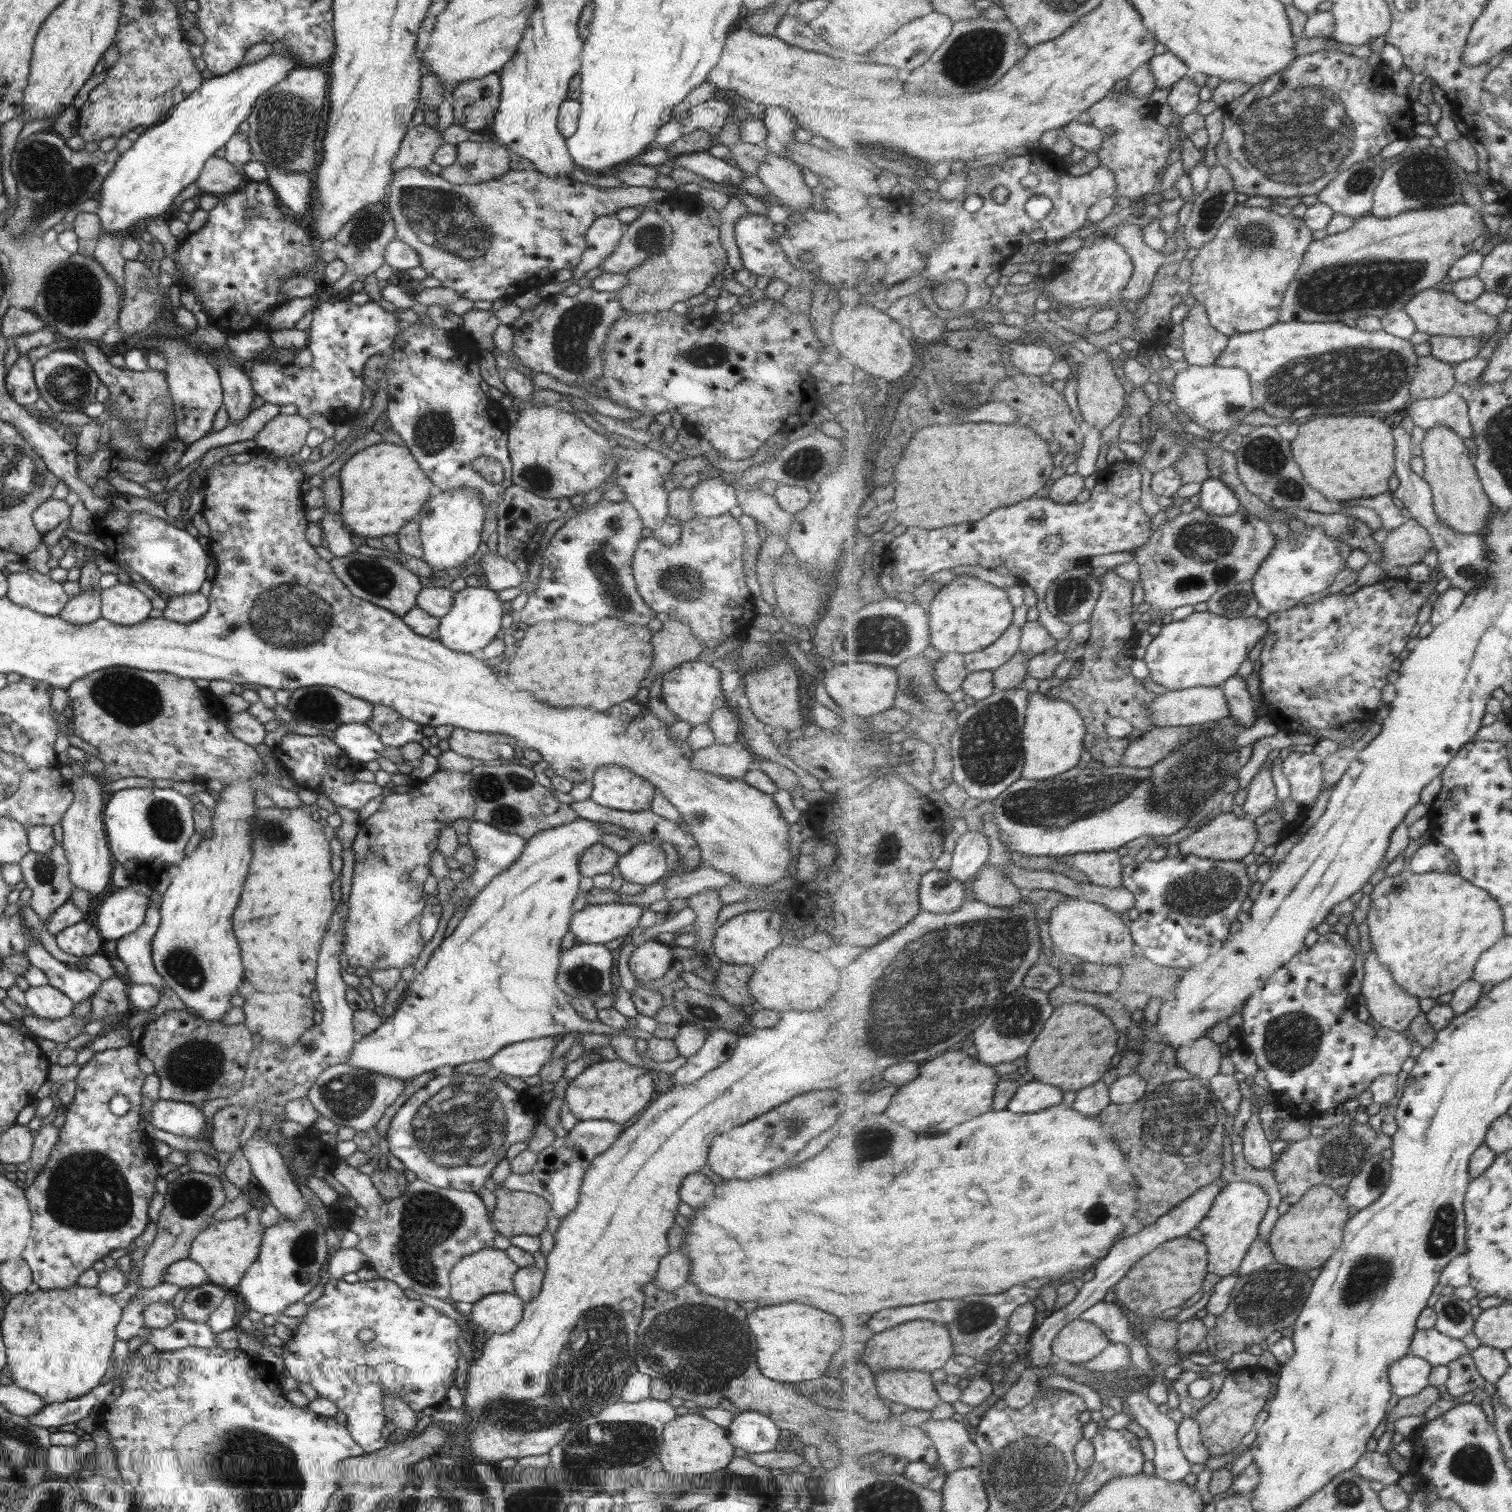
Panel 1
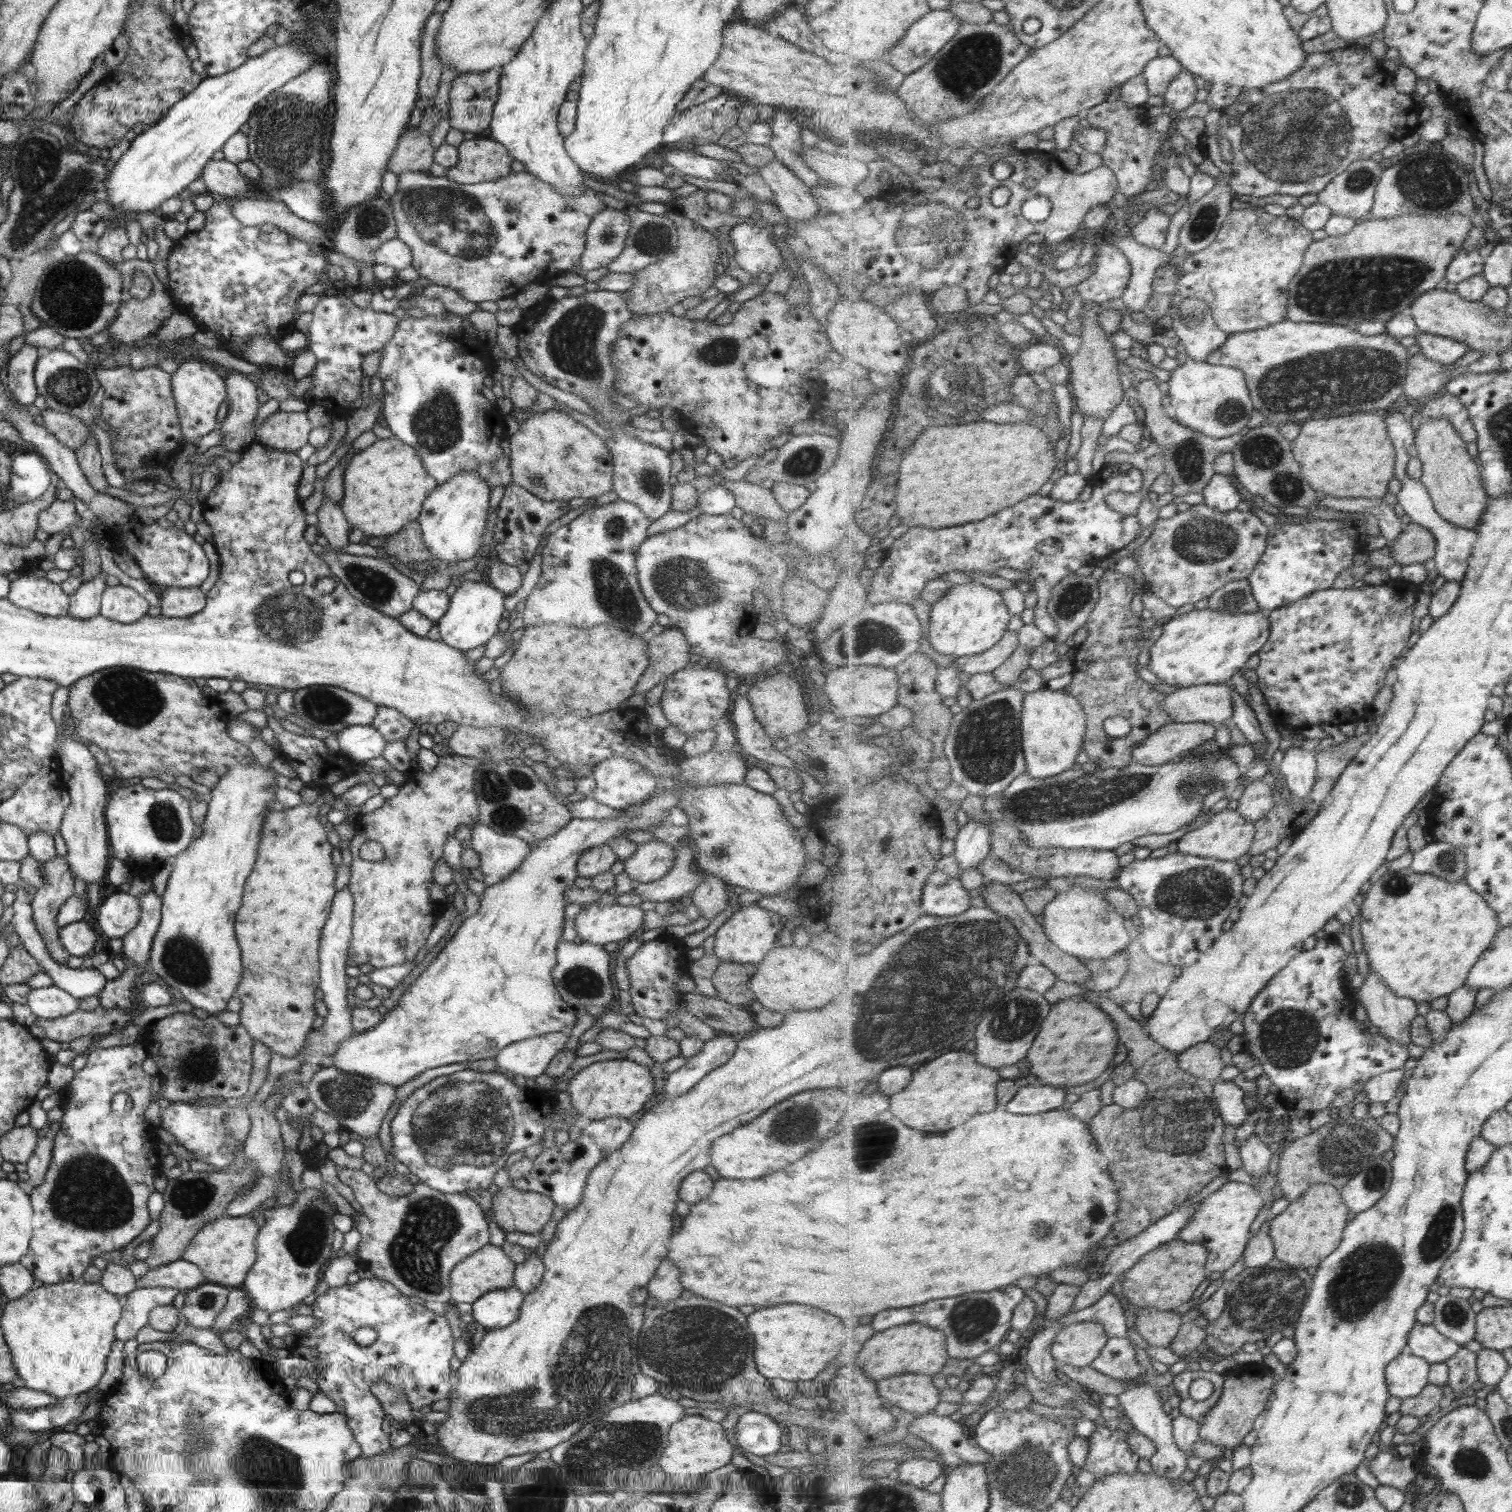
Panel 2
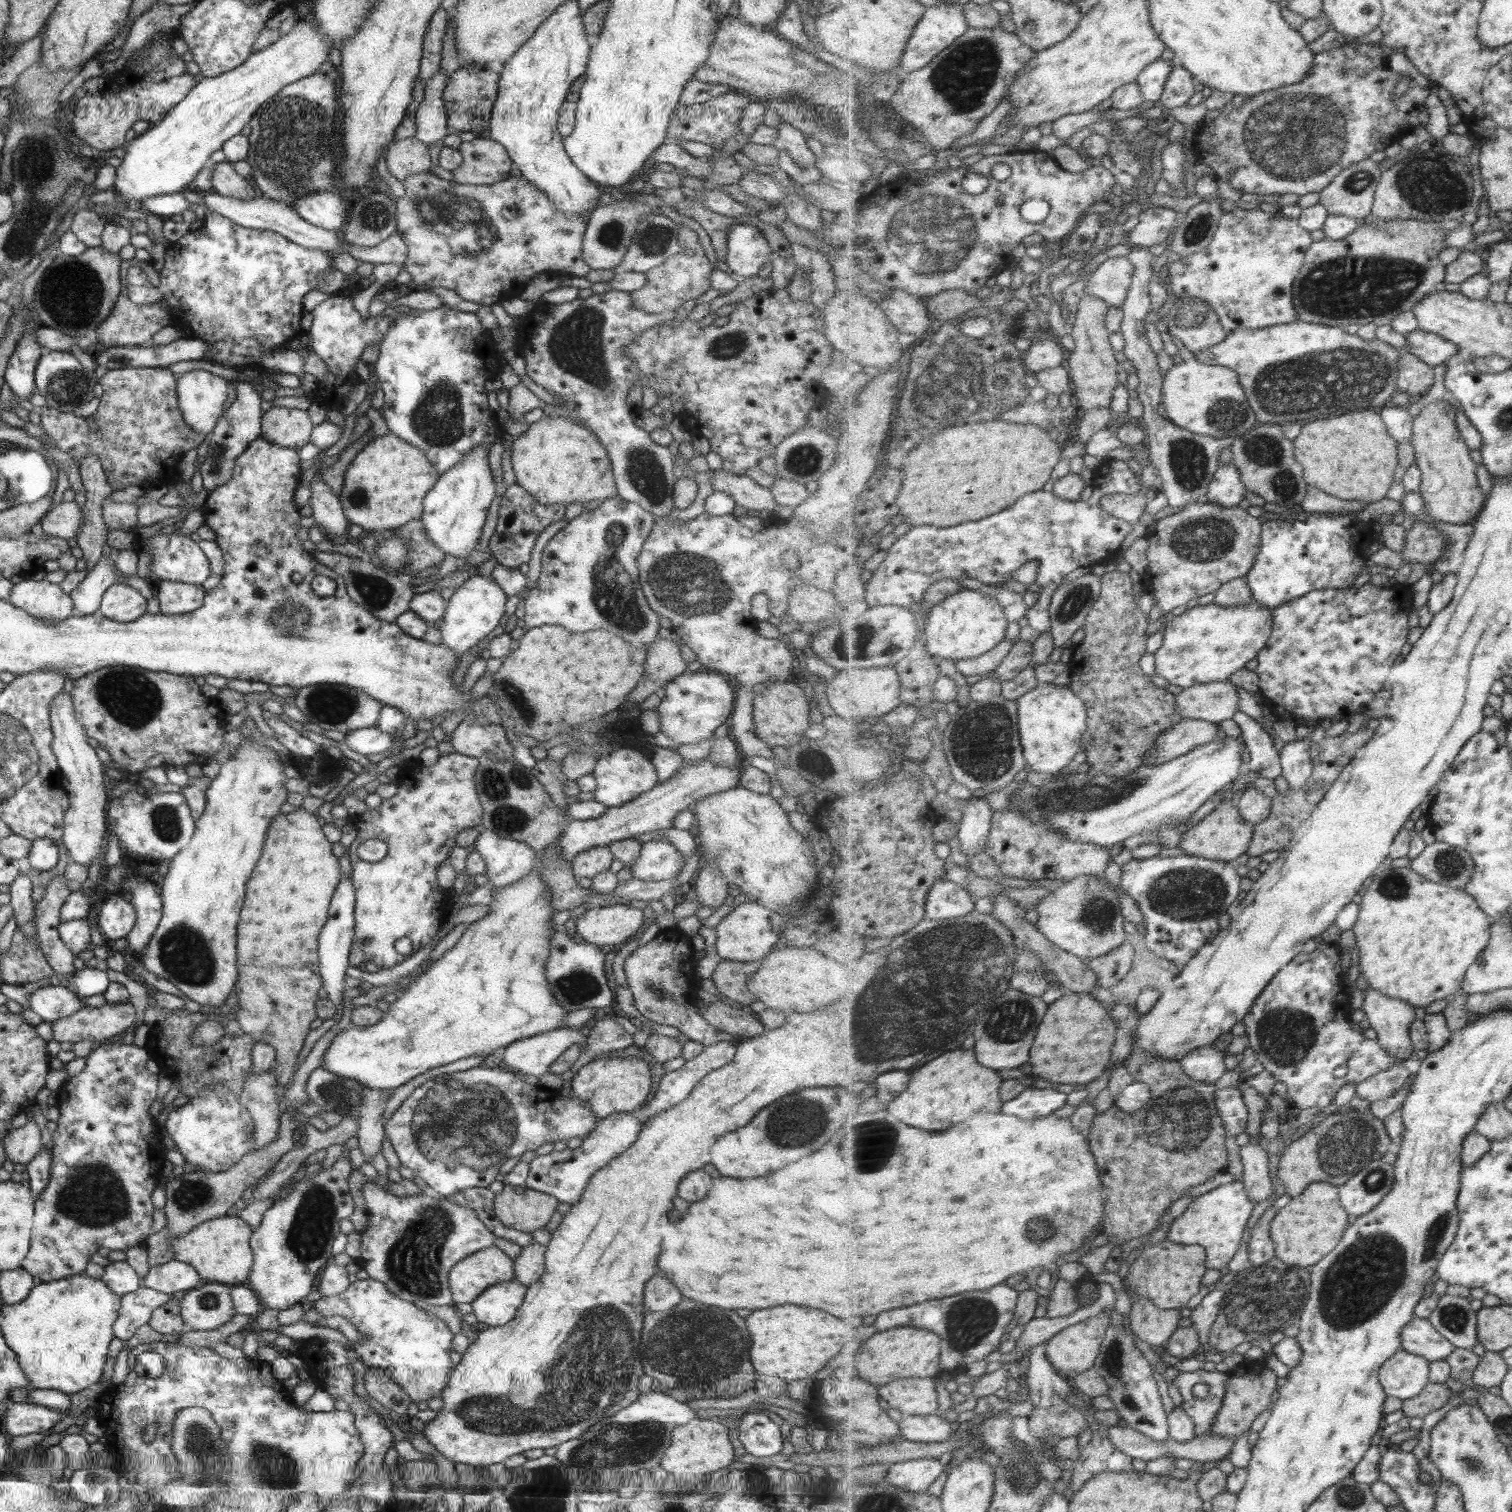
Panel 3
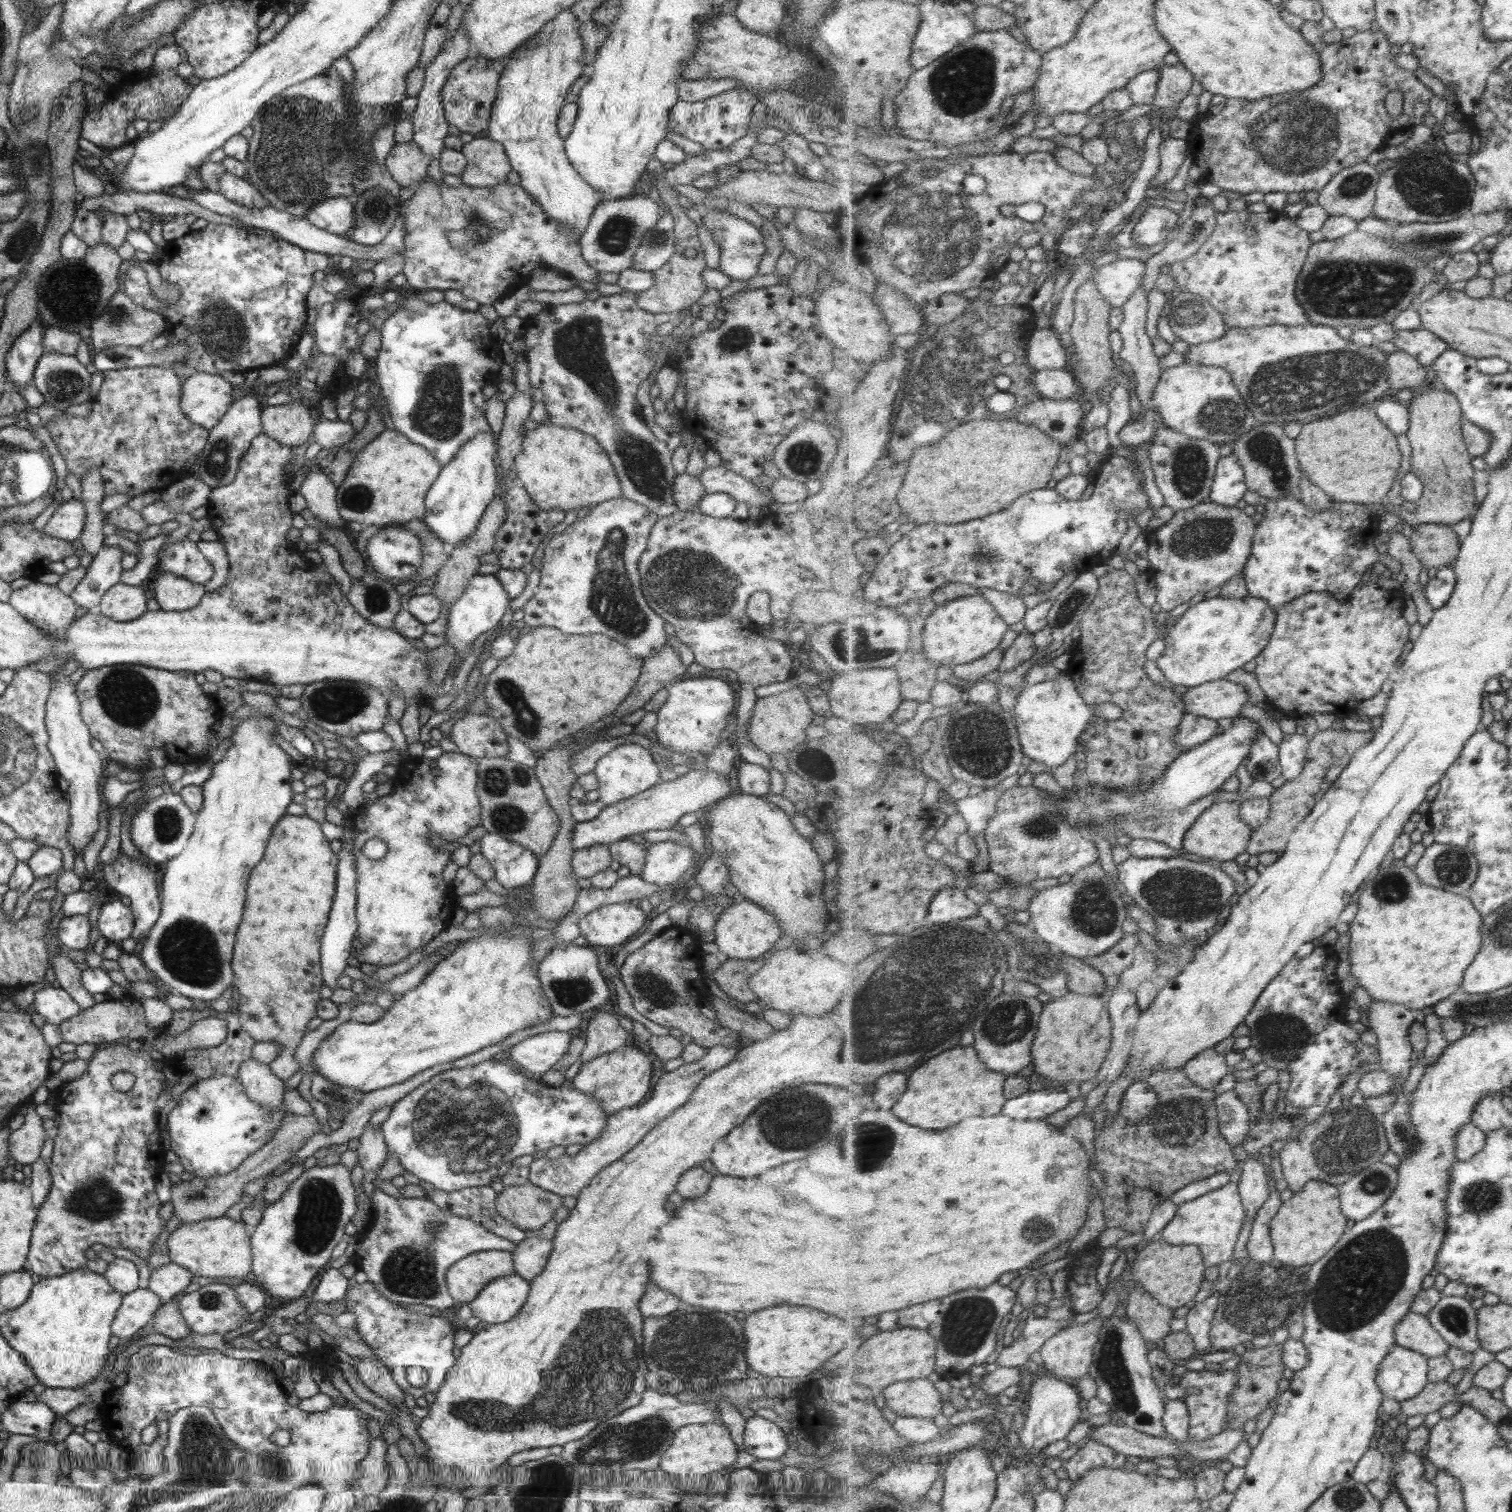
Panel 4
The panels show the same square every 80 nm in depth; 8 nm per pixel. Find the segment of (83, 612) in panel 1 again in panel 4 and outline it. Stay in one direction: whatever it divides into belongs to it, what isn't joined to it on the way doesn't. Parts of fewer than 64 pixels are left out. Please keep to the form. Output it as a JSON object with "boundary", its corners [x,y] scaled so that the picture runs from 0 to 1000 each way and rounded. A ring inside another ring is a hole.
{"boundary":[[[67,361],[57,376],[55,383],[50,388],[46,395],[54,402],[59,403],[66,399],[66,396],[80,382],[81,364],[79,361]]]}

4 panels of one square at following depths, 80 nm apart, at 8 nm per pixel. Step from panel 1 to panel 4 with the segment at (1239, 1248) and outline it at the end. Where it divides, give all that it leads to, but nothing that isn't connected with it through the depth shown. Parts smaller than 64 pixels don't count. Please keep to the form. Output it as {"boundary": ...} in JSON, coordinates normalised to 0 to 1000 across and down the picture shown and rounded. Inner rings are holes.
{"boundary":[[[814,779],[810,784],[779,797],[778,804],[768,813],[766,819],[778,824],[792,824],[795,827],[798,837],[806,838],[809,835],[815,834],[814,831],[818,825],[818,819],[824,806],[821,787],[817,779]]]}

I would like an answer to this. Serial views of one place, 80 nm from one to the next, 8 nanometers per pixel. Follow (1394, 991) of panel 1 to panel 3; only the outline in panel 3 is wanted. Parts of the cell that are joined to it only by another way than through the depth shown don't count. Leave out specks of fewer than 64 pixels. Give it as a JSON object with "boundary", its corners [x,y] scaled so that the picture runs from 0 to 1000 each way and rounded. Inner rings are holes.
{"boundary":[[[909,655],[903,655],[903,674],[911,683],[911,687],[920,699],[927,700],[927,704],[936,695],[933,681],[936,675],[936,665],[931,662],[919,660]]]}

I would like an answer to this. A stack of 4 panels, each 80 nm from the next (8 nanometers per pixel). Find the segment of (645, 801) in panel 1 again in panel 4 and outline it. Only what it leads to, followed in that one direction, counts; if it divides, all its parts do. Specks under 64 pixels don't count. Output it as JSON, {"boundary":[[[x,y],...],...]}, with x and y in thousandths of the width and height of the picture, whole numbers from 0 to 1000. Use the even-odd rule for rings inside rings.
{"boundary":[[[421,491],[409,492],[400,500],[396,501],[392,509],[392,511],[396,516],[394,522],[396,526],[395,530],[397,534],[399,534],[405,532],[405,530],[415,529],[415,528],[421,526],[421,525],[437,517],[437,510],[429,496],[425,495]]]}

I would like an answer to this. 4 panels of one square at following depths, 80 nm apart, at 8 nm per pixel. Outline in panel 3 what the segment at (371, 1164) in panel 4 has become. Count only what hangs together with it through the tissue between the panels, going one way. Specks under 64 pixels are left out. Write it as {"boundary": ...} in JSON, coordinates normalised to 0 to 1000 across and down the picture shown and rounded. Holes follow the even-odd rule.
{"boundary":[[[210,706],[204,710],[202,716],[202,725],[213,735],[223,735],[226,739],[232,738],[236,742],[235,748],[237,759],[240,763],[241,770],[244,770],[247,763],[252,761],[254,752],[253,733],[257,725],[253,725],[255,721],[245,721],[239,718],[231,713],[224,713],[222,710],[216,710],[216,708]]]}

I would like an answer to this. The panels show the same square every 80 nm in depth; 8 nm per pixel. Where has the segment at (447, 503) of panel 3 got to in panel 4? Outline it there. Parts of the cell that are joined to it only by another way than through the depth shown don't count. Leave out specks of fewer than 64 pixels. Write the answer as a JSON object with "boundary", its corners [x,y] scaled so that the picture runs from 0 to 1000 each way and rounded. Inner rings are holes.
{"boundary":[[[325,285],[314,286],[304,295],[300,302],[292,309],[289,316],[282,323],[278,344],[297,364],[304,361],[308,356],[312,356],[314,347],[317,347],[321,335],[323,335],[327,329],[329,320],[326,308],[326,303],[328,302],[327,292]]]}

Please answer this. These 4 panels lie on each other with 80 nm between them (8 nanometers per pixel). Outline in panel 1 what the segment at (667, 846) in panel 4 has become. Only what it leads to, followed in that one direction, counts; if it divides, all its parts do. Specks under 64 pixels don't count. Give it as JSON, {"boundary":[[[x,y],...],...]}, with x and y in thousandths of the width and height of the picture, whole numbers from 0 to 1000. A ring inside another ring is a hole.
{"boundary":[[[421,557],[407,571],[410,579],[415,583],[426,587],[440,581],[442,574],[440,571],[438,562],[433,557]]]}

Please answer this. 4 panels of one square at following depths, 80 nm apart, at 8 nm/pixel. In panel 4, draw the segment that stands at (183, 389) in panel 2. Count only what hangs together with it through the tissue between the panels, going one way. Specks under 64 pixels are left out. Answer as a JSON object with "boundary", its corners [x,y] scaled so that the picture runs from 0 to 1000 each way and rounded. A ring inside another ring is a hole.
{"boundary":[[[128,246],[120,253],[120,272],[128,280],[140,284],[153,267],[153,254],[146,248]]]}

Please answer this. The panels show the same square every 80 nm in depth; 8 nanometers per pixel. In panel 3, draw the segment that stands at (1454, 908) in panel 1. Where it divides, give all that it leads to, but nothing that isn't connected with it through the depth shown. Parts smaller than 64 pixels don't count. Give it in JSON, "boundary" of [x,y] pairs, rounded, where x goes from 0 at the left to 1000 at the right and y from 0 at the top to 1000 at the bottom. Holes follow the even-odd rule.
{"boundary":[[[933,573],[916,575],[908,580],[908,582],[905,584],[903,587],[899,589],[898,592],[900,597],[896,598],[898,601],[898,604],[897,609],[893,614],[896,618],[896,625],[898,626],[898,642],[903,647],[907,655],[915,657],[915,658],[919,660],[931,662],[931,663],[933,663],[936,666],[943,666],[945,664],[948,664],[948,663],[950,663],[950,661],[958,661],[966,656],[970,641],[978,636],[977,634],[979,632],[979,630],[983,628],[986,622],[985,614],[987,611],[987,607],[985,606],[980,600],[978,599],[975,593],[973,593],[968,587],[962,587],[956,585],[946,583],[937,575],[935,575]]]}

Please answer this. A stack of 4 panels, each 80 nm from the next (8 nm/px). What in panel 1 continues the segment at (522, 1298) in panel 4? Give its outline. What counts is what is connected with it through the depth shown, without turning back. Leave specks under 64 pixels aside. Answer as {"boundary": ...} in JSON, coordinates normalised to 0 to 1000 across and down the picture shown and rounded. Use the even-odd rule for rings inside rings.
{"boundary":[[[341,854],[322,856],[312,862],[310,872],[321,882],[335,882],[344,874],[346,863]]]}

